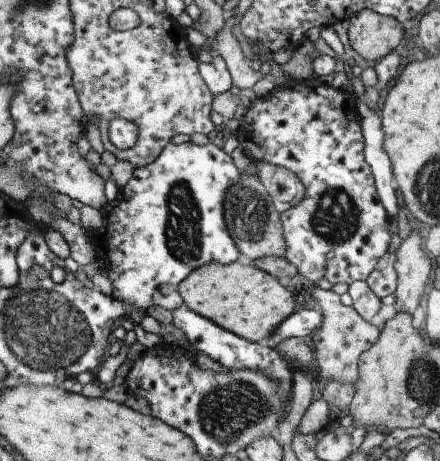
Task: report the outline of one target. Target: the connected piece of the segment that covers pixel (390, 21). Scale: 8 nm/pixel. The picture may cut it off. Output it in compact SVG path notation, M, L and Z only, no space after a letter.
M367 9L351 16L347 28L349 45L365 62L376 62L385 54L398 50L406 34L395 18Z

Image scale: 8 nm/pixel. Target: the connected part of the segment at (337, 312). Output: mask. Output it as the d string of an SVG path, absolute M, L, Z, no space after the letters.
M314 287L311 298L316 301L319 312L321 312L321 324L315 328L315 332L311 336L314 360L313 379L317 385L326 381L355 384L359 356L377 342L380 327L377 323L365 322L352 306L343 305L339 300L339 295L331 290L326 291Z

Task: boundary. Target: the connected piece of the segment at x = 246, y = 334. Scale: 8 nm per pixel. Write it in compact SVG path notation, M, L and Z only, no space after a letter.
M237 261L226 265L209 262L191 270L178 284L177 294L181 297L183 305L187 306L191 312L207 318L209 322L217 324L223 330L232 332L254 343L264 342L264 339L272 334L276 326L281 324L295 308L294 298L291 292L285 289L284 283L255 268L251 263L240 265Z

